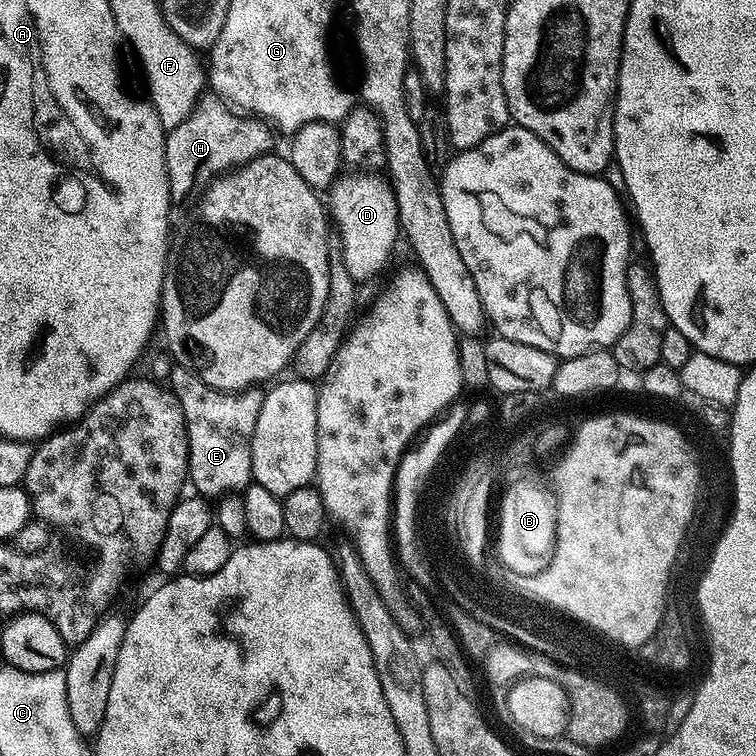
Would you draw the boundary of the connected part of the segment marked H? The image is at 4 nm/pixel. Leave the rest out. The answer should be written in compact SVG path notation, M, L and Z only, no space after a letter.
M201 99L186 122L167 129L164 137L164 161L173 197L188 196L191 192L199 193L217 176L273 151L273 129L265 121L233 110L223 99L208 99Z

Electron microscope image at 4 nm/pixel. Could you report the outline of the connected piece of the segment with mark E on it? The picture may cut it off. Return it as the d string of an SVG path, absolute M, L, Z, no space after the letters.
M173 367L170 372L170 390L182 406L182 414L188 431L188 480L197 493L205 498L219 498L227 494L236 494L253 483L252 478L252 439L254 425L258 423L258 410L262 410L265 389L253 386L243 392L220 392L206 386L187 368Z

